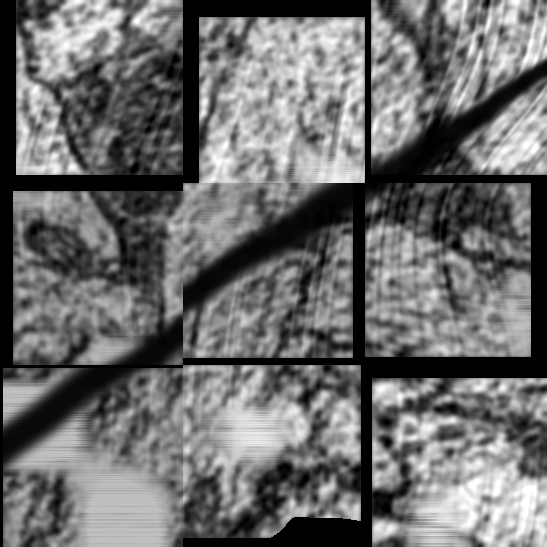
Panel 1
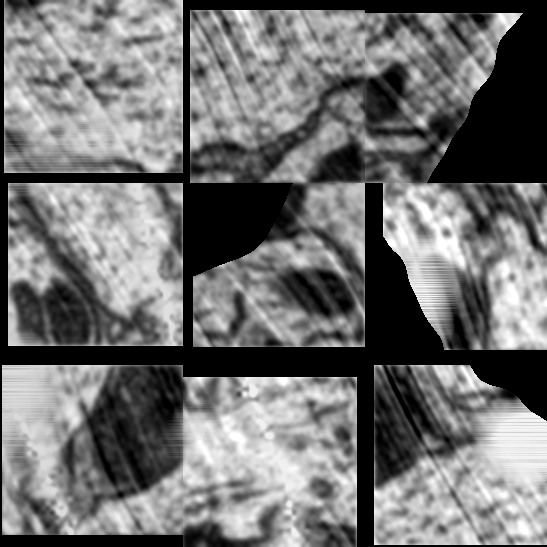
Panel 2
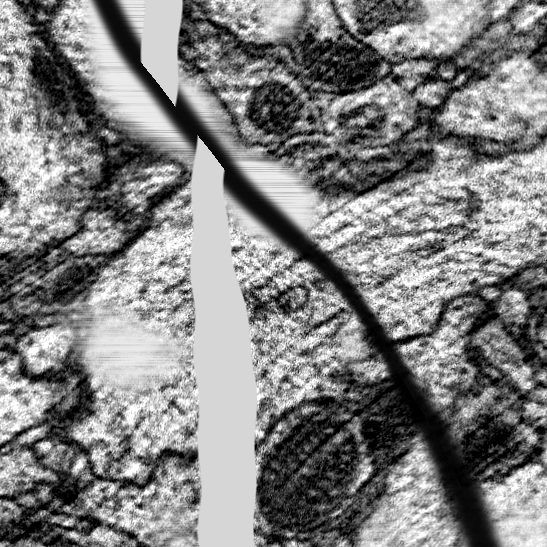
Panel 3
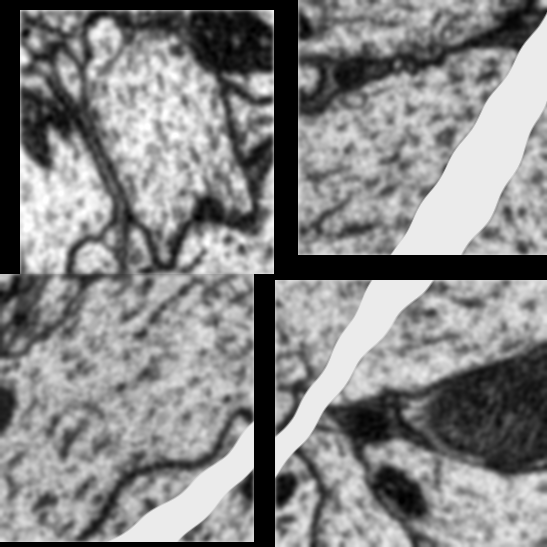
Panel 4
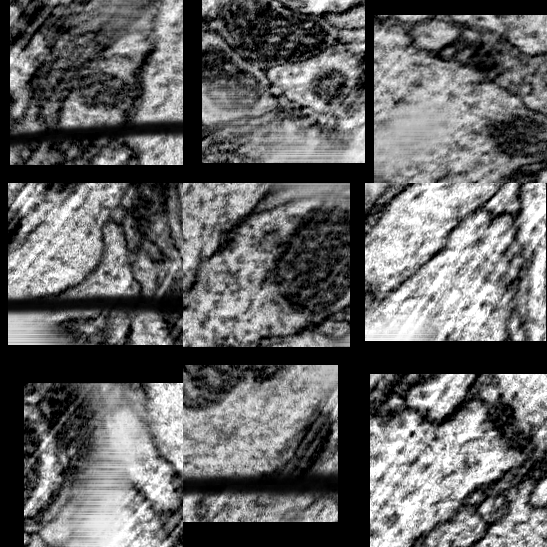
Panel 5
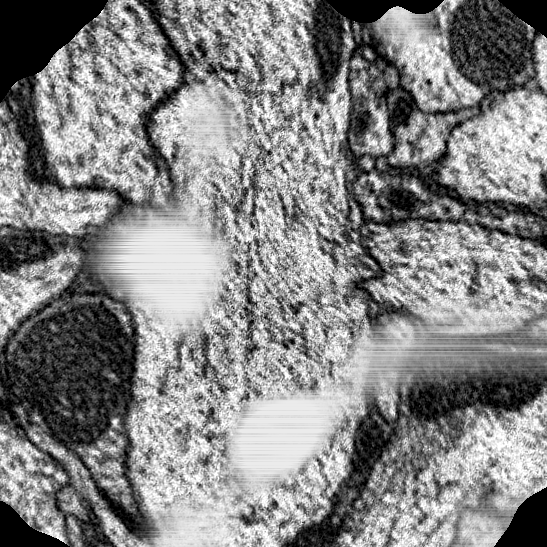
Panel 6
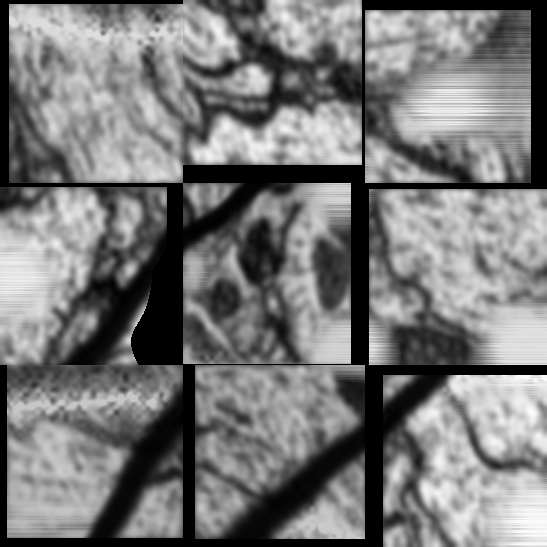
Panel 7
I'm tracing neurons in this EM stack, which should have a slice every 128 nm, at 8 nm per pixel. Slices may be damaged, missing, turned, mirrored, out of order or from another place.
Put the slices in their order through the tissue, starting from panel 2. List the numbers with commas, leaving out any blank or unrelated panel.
2, 4, 1, 6, 7, 3, 5

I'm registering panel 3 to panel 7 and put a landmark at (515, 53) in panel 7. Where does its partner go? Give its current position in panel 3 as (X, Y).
(75, 117)

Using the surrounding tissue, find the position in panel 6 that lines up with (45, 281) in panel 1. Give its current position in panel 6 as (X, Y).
(20, 211)

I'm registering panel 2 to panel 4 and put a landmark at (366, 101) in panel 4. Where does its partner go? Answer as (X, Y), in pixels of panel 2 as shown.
(264, 132)

